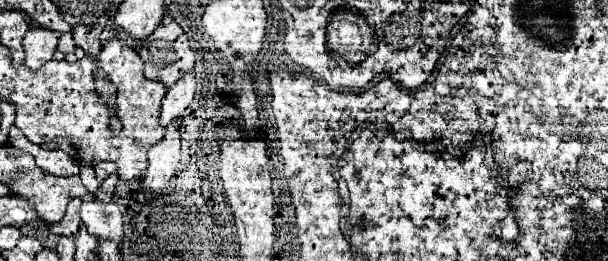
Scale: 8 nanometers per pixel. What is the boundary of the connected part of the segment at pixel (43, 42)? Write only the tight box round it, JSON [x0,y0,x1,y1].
[23,27,59,71]

